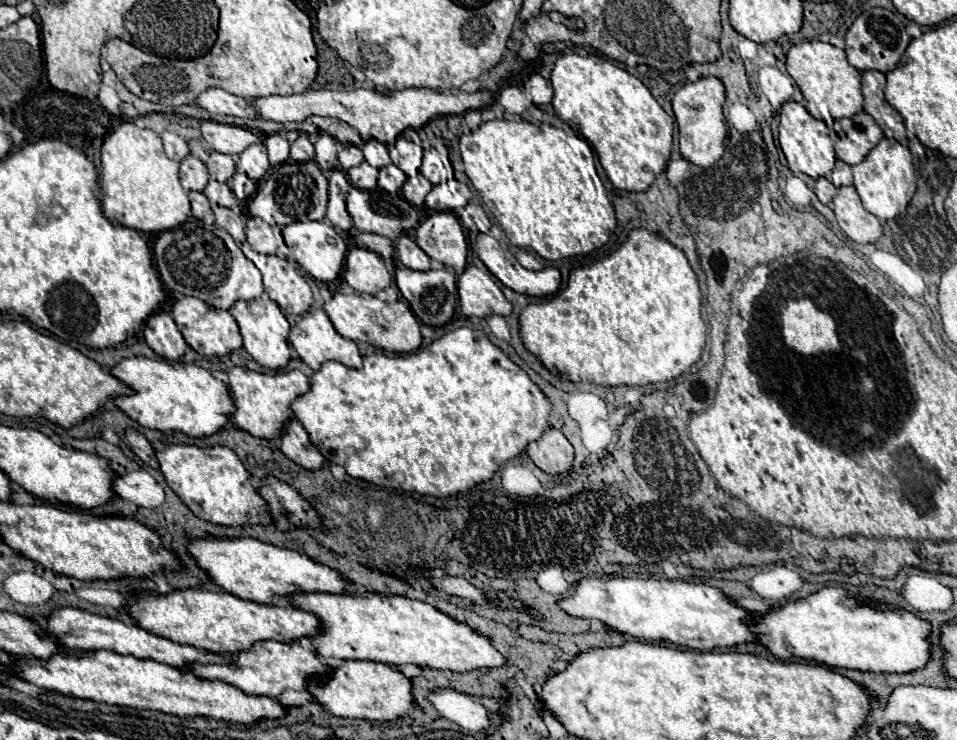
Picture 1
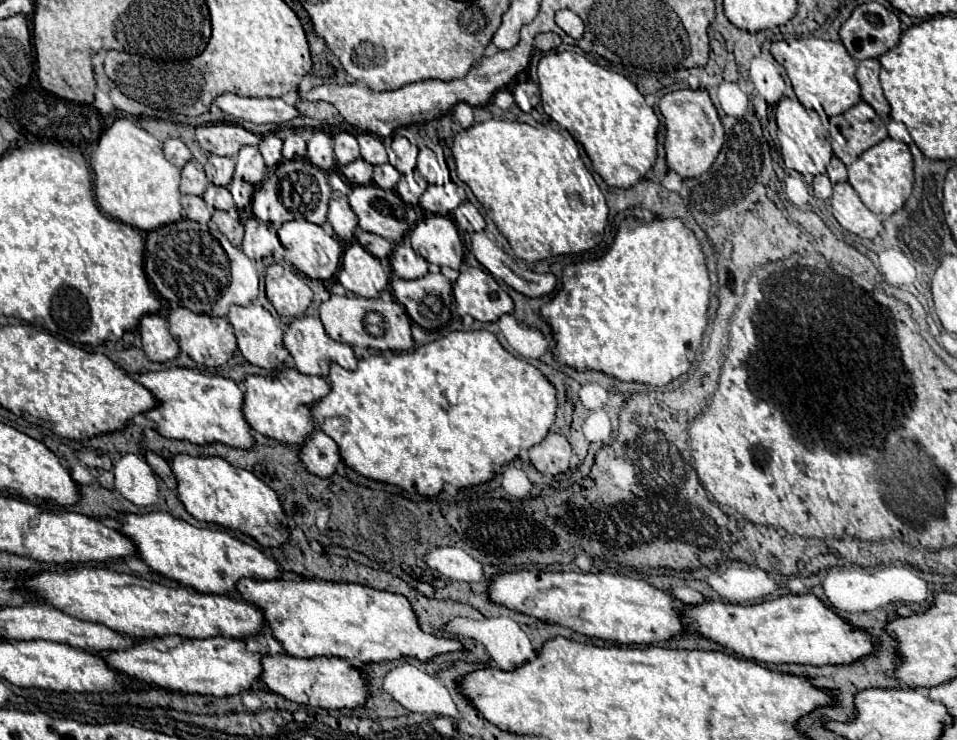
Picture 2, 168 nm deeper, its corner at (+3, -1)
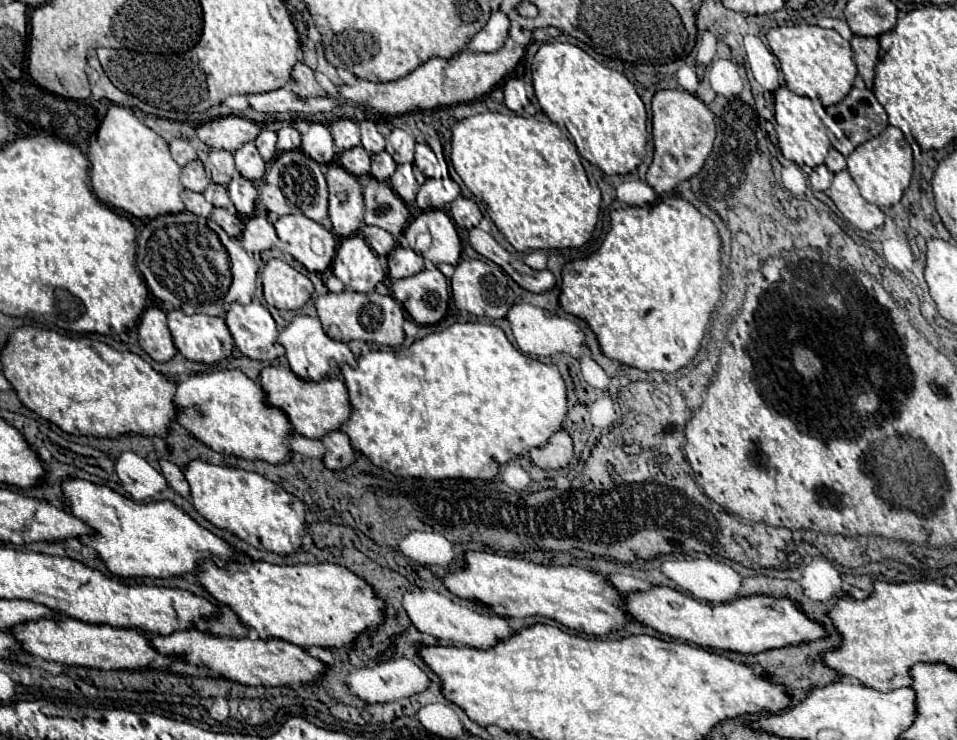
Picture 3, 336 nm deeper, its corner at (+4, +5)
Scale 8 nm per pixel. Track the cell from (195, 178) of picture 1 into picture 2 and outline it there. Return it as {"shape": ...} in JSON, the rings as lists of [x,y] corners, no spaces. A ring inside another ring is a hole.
{"shape":[[[189,161],[181,169],[181,193],[185,195],[203,195],[207,189],[207,177],[203,165],[197,161]]]}

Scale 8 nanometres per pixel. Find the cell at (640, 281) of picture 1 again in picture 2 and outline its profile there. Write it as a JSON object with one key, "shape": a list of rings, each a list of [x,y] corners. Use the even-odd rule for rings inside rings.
{"shape":[[[625,217],[611,249],[603,257],[565,267],[563,287],[555,299],[541,307],[541,315],[555,331],[555,359],[559,363],[567,363],[577,371],[593,369],[621,381],[663,387],[687,373],[701,347],[707,327],[709,291],[711,281],[701,241],[681,219],[669,217],[641,223],[635,217]]]}

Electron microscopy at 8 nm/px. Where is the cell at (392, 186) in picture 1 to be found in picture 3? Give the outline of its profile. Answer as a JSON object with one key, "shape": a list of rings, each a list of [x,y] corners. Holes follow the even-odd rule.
{"shape":[[[386,151],[372,155],[372,171],[370,171],[372,177],[376,177],[380,181],[388,181],[394,171],[396,171],[396,163]]]}

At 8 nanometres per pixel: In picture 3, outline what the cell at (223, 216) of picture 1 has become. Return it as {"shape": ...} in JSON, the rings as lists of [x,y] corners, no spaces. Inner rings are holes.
{"shape":[[[214,209],[212,211],[212,219],[230,235],[230,237],[238,237],[242,233],[242,219],[236,215],[230,215],[226,209]]]}

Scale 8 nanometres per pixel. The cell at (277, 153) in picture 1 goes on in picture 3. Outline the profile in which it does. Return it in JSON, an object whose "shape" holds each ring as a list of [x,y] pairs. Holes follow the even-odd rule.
{"shape":[[[262,129],[262,133],[256,137],[256,147],[262,155],[262,159],[266,163],[270,163],[274,157],[276,157],[276,133],[274,131],[268,131],[268,129]]]}

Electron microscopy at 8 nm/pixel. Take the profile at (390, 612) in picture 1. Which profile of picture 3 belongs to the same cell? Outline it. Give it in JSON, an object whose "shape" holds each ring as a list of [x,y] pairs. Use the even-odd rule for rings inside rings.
{"shape":[[[204,561],[200,565],[198,579],[220,603],[232,607],[232,611],[240,617],[240,621],[246,627],[256,629],[262,639],[284,639],[302,647],[316,645],[316,647],[352,649],[356,637],[380,629],[386,619],[384,599],[380,599],[376,591],[372,591],[372,587],[364,583],[364,579],[360,579],[346,567],[334,563],[272,565],[264,561],[252,561],[252,563],[230,561],[224,569],[218,569],[212,561]]]}

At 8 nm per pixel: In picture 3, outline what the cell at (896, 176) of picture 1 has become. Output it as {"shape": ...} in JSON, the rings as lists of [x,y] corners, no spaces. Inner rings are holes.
{"shape":[[[886,127],[878,137],[856,147],[848,157],[848,173],[860,189],[860,195],[878,207],[896,205],[912,179],[912,149],[898,127]]]}

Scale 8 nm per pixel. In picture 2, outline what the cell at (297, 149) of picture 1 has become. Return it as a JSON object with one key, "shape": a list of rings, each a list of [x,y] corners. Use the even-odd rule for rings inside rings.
{"shape":[[[289,135],[289,137],[285,137],[285,141],[283,141],[283,157],[285,159],[297,159],[297,157],[305,157],[305,141],[299,137],[299,135]]]}

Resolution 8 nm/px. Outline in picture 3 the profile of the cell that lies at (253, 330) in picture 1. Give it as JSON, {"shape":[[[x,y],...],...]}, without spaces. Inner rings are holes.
{"shape":[[[232,303],[226,315],[226,325],[236,347],[246,357],[256,361],[274,361],[284,355],[284,347],[278,343],[276,321],[264,305]]]}

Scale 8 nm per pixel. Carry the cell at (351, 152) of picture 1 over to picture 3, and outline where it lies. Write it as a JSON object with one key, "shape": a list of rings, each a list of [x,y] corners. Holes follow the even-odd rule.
{"shape":[[[350,119],[334,121],[330,125],[330,133],[332,133],[332,139],[340,151],[348,151],[348,149],[360,145],[360,129]]]}

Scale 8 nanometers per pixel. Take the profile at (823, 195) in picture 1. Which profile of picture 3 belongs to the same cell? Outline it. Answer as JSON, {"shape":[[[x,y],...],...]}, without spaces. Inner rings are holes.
{"shape":[[[818,165],[818,167],[812,169],[808,179],[810,179],[810,185],[812,185],[814,191],[828,191],[828,187],[832,183],[832,177],[834,177],[834,173],[828,171],[826,165]]]}

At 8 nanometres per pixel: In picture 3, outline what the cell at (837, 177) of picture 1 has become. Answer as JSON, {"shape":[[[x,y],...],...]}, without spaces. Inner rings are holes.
{"shape":[[[830,149],[828,157],[826,157],[826,163],[824,163],[832,173],[838,173],[838,171],[844,171],[846,169],[846,157],[842,153],[838,153],[836,149]]]}

